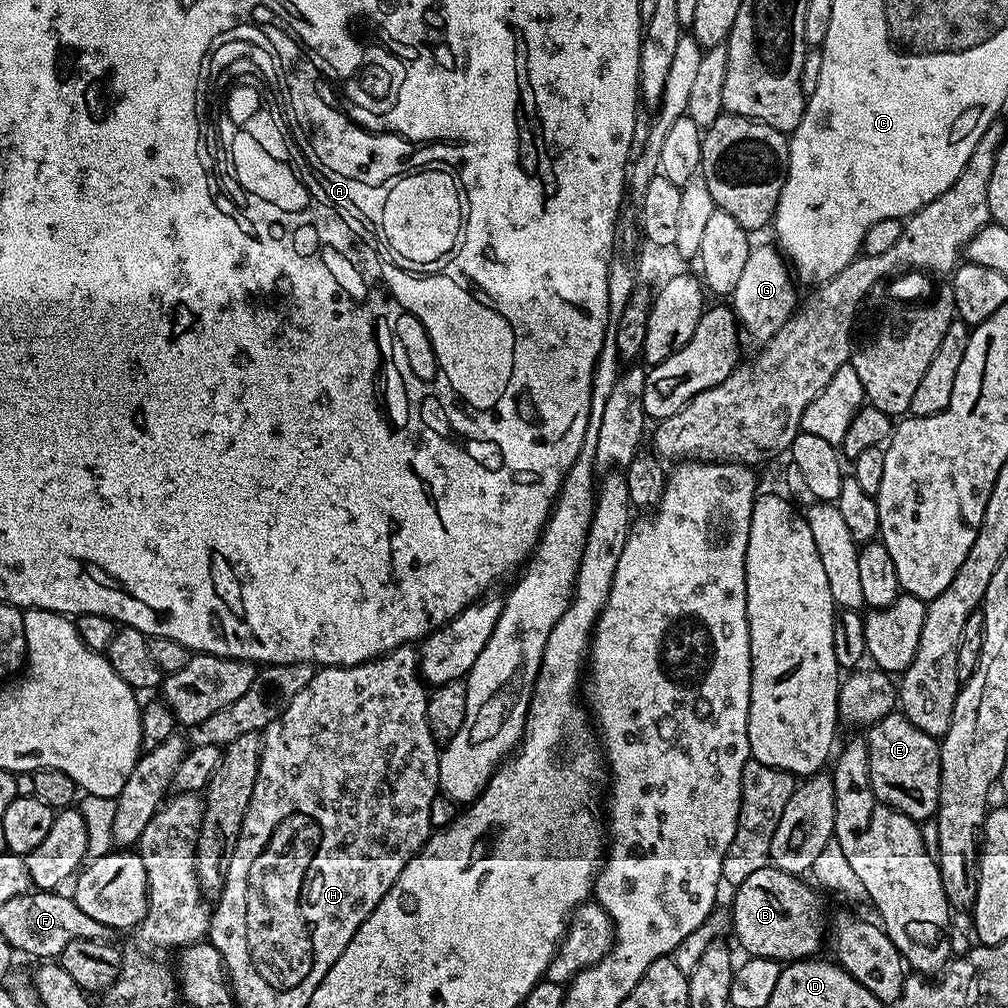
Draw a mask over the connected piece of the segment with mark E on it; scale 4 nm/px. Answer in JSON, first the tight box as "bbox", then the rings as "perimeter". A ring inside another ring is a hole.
{"bbox":[867,710,940,821],"perimeter":[[[894,710],[888,716],[877,720],[867,729],[867,732],[868,769],[876,797],[914,821],[931,821],[940,806],[940,745],[937,737],[918,730],[918,726],[914,726],[914,722],[907,720],[899,710]]]}

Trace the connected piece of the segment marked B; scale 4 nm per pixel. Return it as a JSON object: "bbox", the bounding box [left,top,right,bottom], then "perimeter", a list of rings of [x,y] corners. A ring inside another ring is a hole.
{"bbox":[730,866,826,962],"perimeter":[[[769,866],[754,870],[746,882],[735,885],[730,928],[733,933],[736,931],[737,942],[748,951],[749,957],[791,962],[812,958],[819,953],[816,951],[820,943],[826,940],[821,893],[811,883],[803,884],[802,881],[800,876],[792,876],[789,872]]]}

